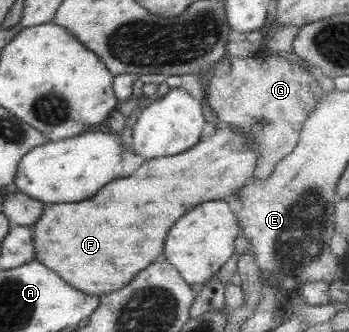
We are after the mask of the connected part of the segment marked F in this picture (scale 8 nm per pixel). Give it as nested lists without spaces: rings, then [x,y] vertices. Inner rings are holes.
[[[216,128],[214,134],[200,139],[187,151],[172,156],[145,159],[133,175],[108,182],[96,192],[92,200],[47,203],[36,224],[31,226],[35,260],[40,260],[40,264],[54,270],[76,290],[89,295],[99,296],[124,288],[139,271],[162,258],[168,230],[182,215],[208,200],[224,200],[236,196],[236,193],[250,182],[258,154],[250,150],[248,140],[238,132],[240,130],[234,128]]]

